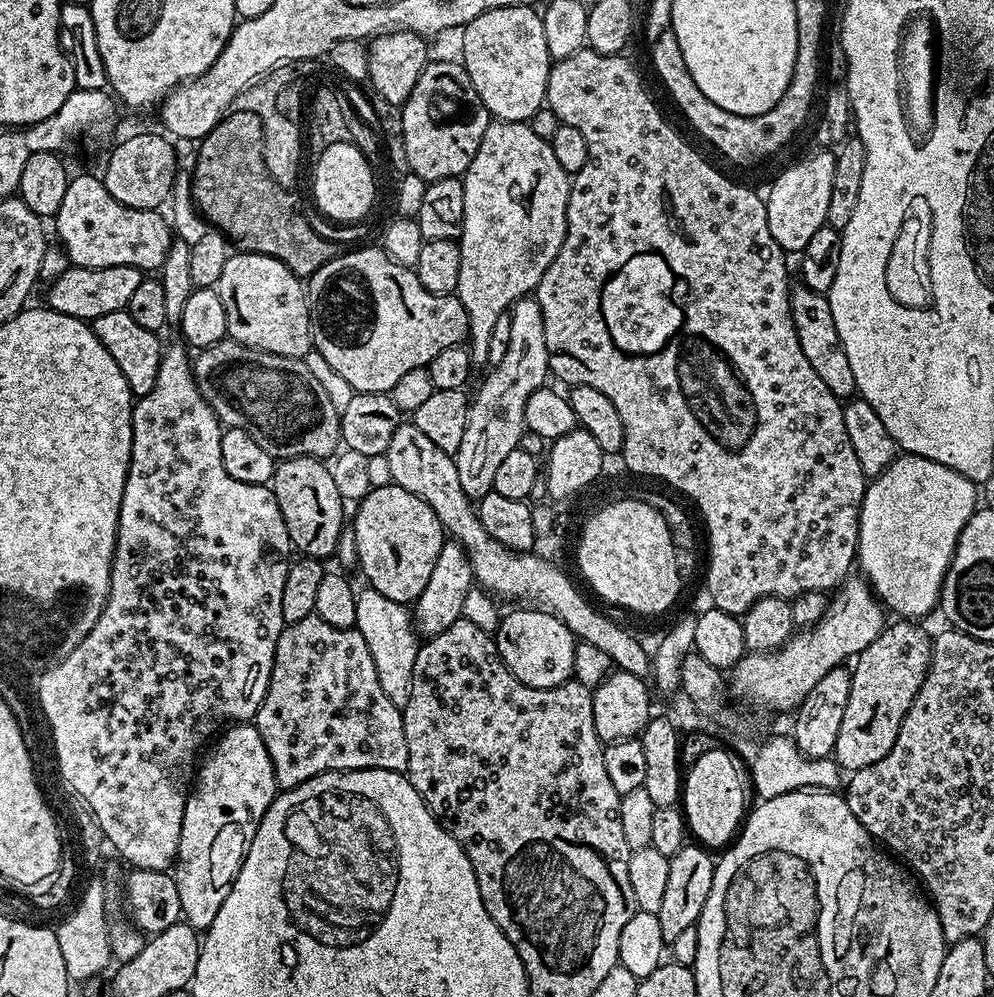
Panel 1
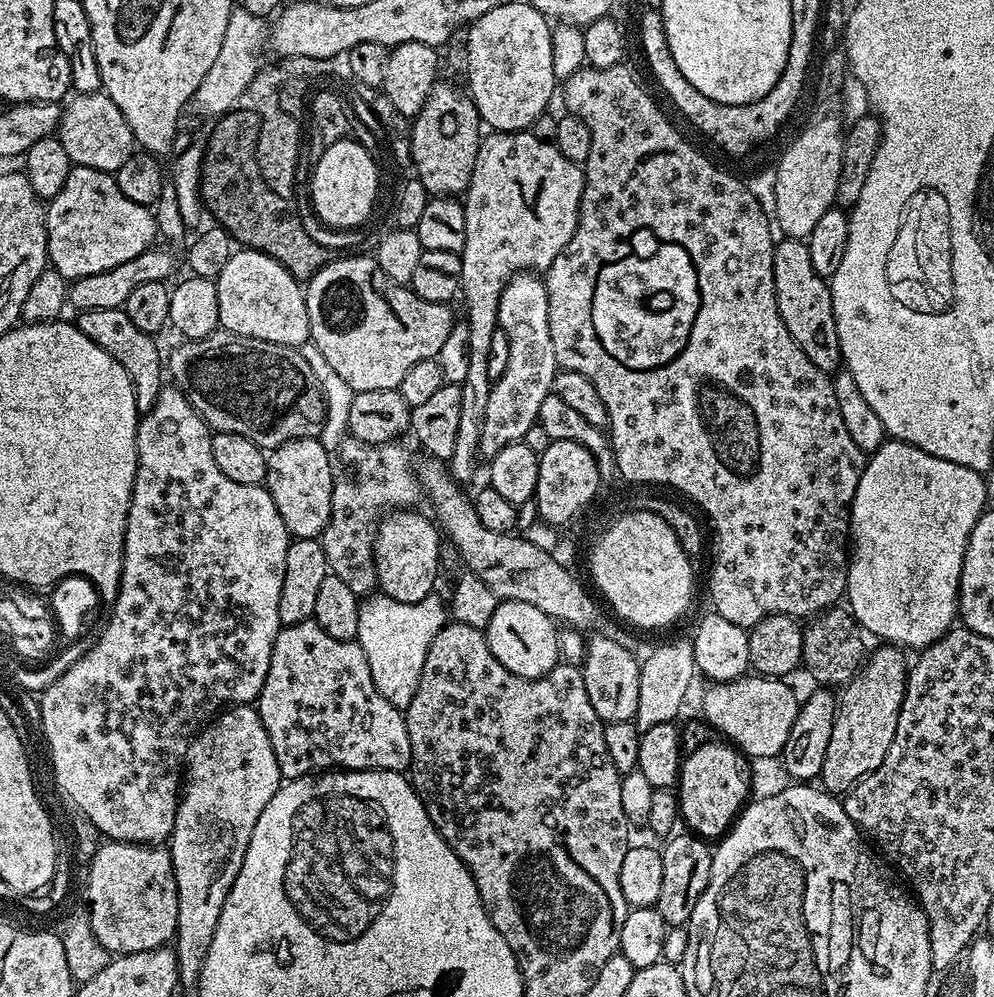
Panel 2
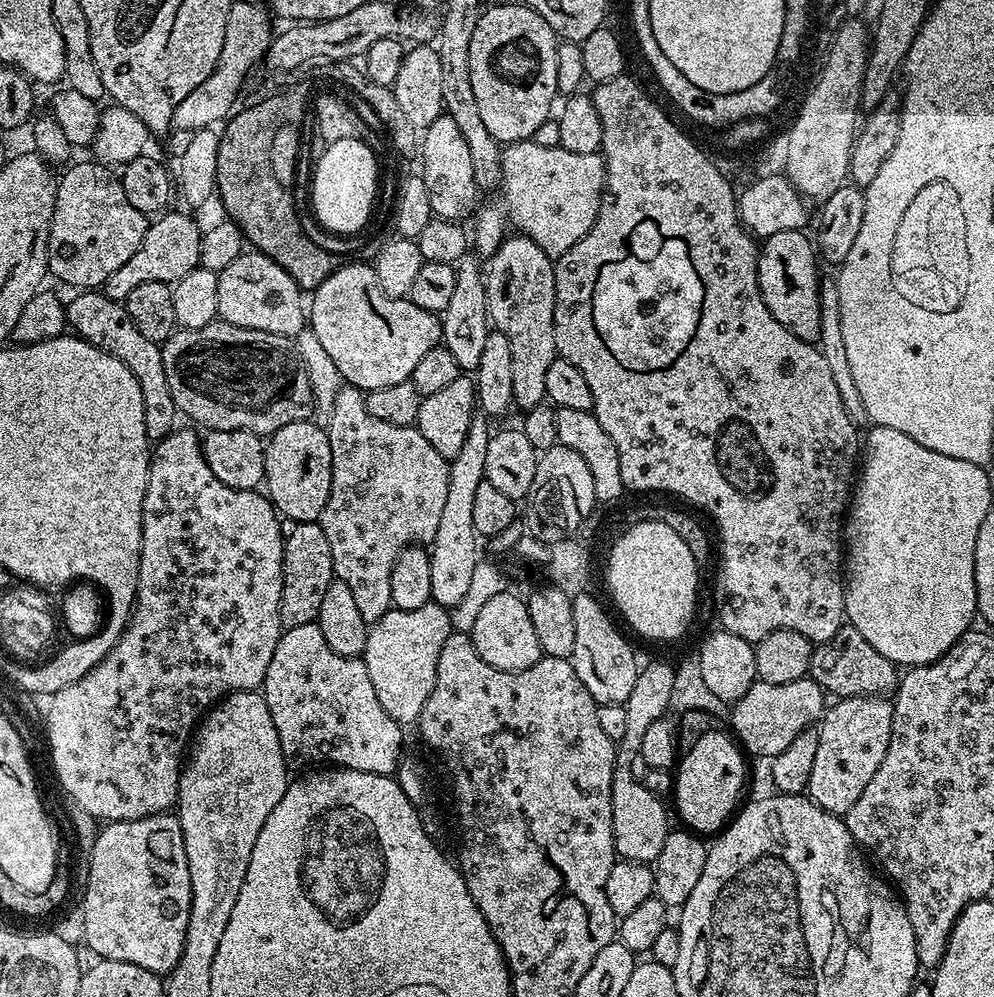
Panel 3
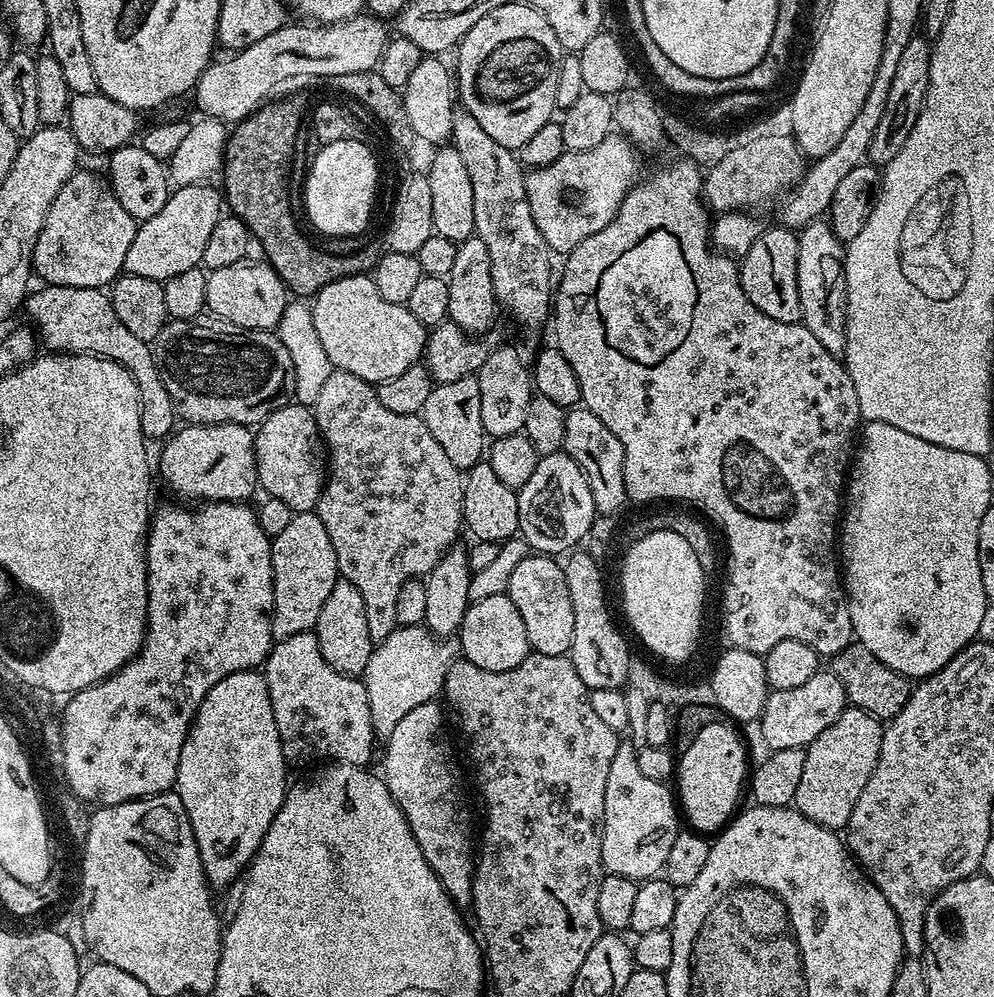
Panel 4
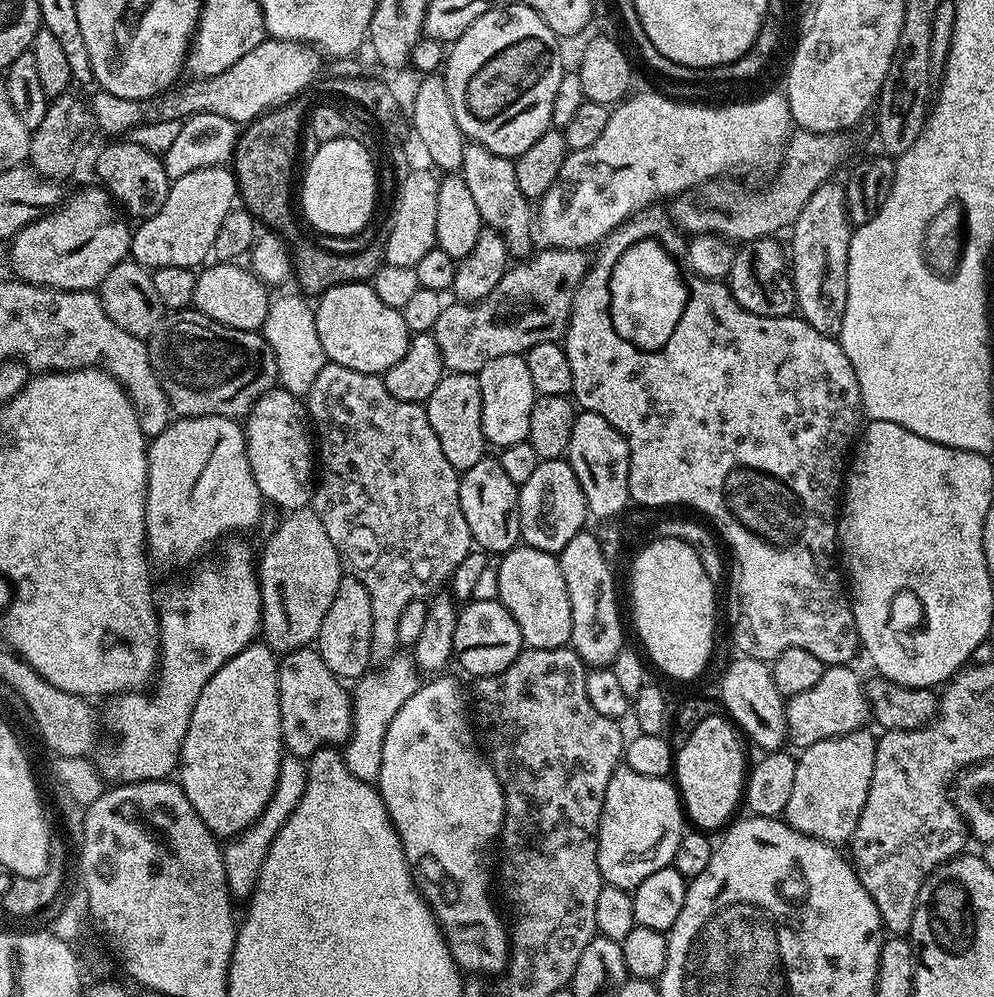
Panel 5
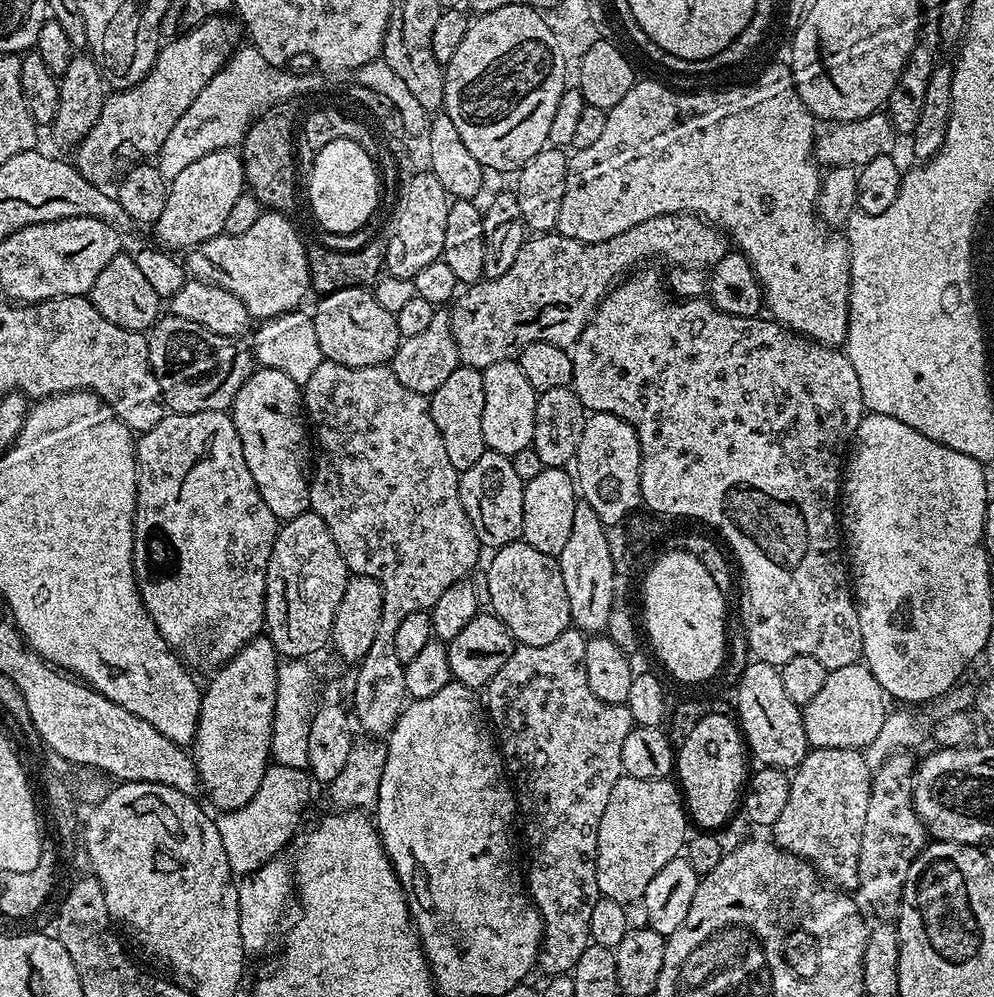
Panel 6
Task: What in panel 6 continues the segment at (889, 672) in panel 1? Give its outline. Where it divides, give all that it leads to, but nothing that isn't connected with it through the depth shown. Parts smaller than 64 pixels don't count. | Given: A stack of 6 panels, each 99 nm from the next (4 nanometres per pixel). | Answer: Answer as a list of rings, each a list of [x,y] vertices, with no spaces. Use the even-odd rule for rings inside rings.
[[[812,748],[806,754],[806,758],[802,758],[802,762],[791,773],[788,785],[790,786],[790,798],[786,798],[786,807],[783,808],[782,814],[778,814],[778,822],[774,822],[770,826],[771,839],[784,852],[789,852],[795,856],[801,856],[803,860],[807,860],[821,877],[831,887],[837,890],[843,890],[849,894],[855,893],[858,889],[858,854],[862,850],[862,826],[866,826],[866,809],[870,807],[870,790],[872,789],[872,774],[874,769],[867,764],[864,752],[859,748]]]

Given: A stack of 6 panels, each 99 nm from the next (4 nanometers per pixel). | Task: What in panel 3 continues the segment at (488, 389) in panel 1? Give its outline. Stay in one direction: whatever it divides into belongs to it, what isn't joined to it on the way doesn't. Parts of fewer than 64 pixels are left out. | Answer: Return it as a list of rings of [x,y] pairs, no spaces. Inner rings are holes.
[[[512,234],[500,243],[489,264],[492,265],[486,268],[488,319],[495,331],[508,336],[510,354],[514,354],[512,399],[517,409],[527,410],[545,399],[546,370],[550,362],[558,359],[554,338],[554,260],[530,237]]]

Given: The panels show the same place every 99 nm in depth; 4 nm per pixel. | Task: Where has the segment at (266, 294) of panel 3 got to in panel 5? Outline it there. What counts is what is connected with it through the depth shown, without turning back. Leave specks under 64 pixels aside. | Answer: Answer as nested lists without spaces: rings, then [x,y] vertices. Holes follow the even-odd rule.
[[[236,262],[209,263],[196,277],[192,304],[195,311],[206,314],[222,326],[254,332],[263,329],[266,322],[270,303],[270,295],[268,296],[270,288],[252,271],[251,267],[239,268],[240,266]]]

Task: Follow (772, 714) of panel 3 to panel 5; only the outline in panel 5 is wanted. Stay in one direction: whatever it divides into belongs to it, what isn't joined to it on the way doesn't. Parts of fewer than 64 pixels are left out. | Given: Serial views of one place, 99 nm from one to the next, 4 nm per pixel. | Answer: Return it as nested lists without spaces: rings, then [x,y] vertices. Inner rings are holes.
[[[842,664],[825,667],[822,678],[818,678],[818,683],[810,686],[810,690],[802,690],[802,694],[787,697],[788,740],[796,743],[797,749],[809,748],[814,746],[814,742],[822,742],[826,738],[850,734],[869,723],[870,713],[864,684],[854,669]]]

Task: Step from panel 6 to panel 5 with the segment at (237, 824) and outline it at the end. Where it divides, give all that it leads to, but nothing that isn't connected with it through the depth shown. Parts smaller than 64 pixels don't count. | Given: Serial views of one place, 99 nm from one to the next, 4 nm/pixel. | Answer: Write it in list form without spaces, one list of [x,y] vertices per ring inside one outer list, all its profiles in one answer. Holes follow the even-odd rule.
[[[285,755],[280,762],[278,782],[275,784],[274,794],[271,795],[270,802],[267,803],[266,808],[255,823],[251,824],[244,832],[233,837],[225,845],[223,849],[224,869],[226,870],[227,888],[233,899],[240,900],[242,898],[242,900],[246,900],[251,897],[256,888],[258,874],[261,873],[266,854],[269,853],[278,830],[285,825],[286,820],[290,818],[290,814],[294,812],[294,808],[301,801],[302,794],[305,793],[307,777],[307,763],[301,757]]]

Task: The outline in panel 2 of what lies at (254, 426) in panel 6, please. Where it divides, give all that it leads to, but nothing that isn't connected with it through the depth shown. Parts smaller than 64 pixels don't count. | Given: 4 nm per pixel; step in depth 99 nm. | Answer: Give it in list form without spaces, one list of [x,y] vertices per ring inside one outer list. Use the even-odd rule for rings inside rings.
[[[298,438],[286,442],[282,446],[271,449],[267,453],[268,474],[266,487],[274,498],[274,506],[278,506],[278,514],[282,514],[282,522],[288,528],[289,537],[298,540],[314,540],[326,530],[326,522],[330,522],[330,498],[332,497],[332,464],[328,461],[328,452],[316,438]]]

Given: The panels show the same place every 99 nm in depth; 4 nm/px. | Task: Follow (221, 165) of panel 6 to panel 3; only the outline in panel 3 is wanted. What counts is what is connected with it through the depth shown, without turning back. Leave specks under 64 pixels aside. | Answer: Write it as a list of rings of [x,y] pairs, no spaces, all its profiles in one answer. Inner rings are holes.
[[[168,210],[157,215],[149,223],[146,234],[142,238],[142,246],[138,246],[136,253],[130,257],[130,262],[126,262],[126,266],[114,270],[114,274],[106,278],[106,282],[102,285],[104,295],[111,300],[123,302],[127,300],[130,290],[142,286],[142,282],[162,282],[171,285],[186,274],[190,274],[190,270],[198,267],[201,225],[196,225],[184,212],[172,211]]]

